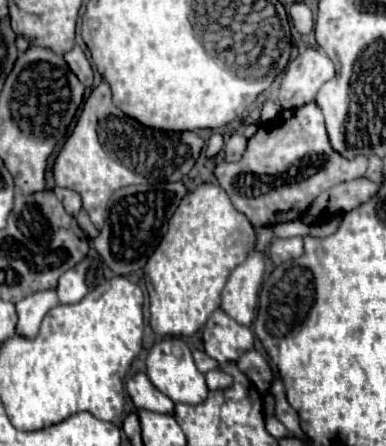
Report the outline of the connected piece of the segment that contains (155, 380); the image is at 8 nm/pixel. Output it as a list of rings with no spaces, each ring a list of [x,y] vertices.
[[[168,337],[158,341],[148,357],[146,357],[146,375],[152,381],[152,385],[168,395],[174,403],[188,403],[188,405],[198,405],[208,397],[208,387],[204,381],[204,375],[196,369],[192,351],[190,347],[180,339],[180,337]]]

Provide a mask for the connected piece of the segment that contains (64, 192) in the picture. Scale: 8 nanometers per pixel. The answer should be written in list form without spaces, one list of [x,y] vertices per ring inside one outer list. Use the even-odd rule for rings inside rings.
[[[56,187],[54,189],[56,197],[62,201],[64,209],[70,213],[70,215],[78,215],[78,211],[82,209],[82,201],[80,201],[80,195],[72,189],[62,189],[62,187]]]

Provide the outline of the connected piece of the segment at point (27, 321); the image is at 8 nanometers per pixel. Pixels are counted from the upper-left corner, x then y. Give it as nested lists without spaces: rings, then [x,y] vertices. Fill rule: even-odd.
[[[54,289],[36,291],[36,293],[28,295],[26,299],[20,299],[16,303],[16,311],[18,311],[16,331],[24,337],[34,337],[40,329],[44,315],[56,305],[58,305],[58,295]]]

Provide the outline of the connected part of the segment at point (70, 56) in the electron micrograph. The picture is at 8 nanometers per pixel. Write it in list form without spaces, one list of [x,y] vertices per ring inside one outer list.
[[[76,45],[76,47],[72,47],[72,49],[64,55],[64,59],[66,59],[66,63],[70,65],[72,73],[80,79],[80,83],[82,83],[84,87],[92,87],[92,79],[94,79],[94,77],[92,77],[92,67],[90,67],[90,63],[88,63],[84,51]]]

